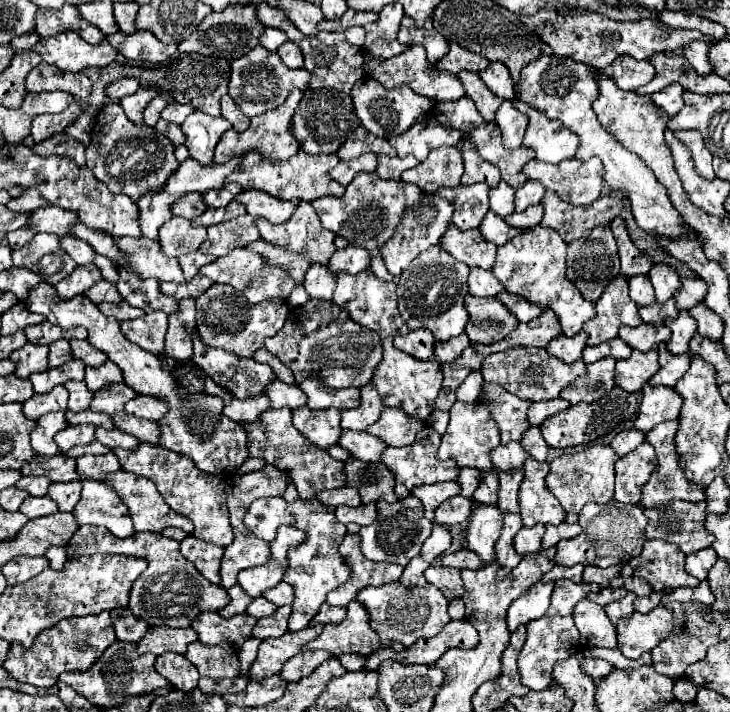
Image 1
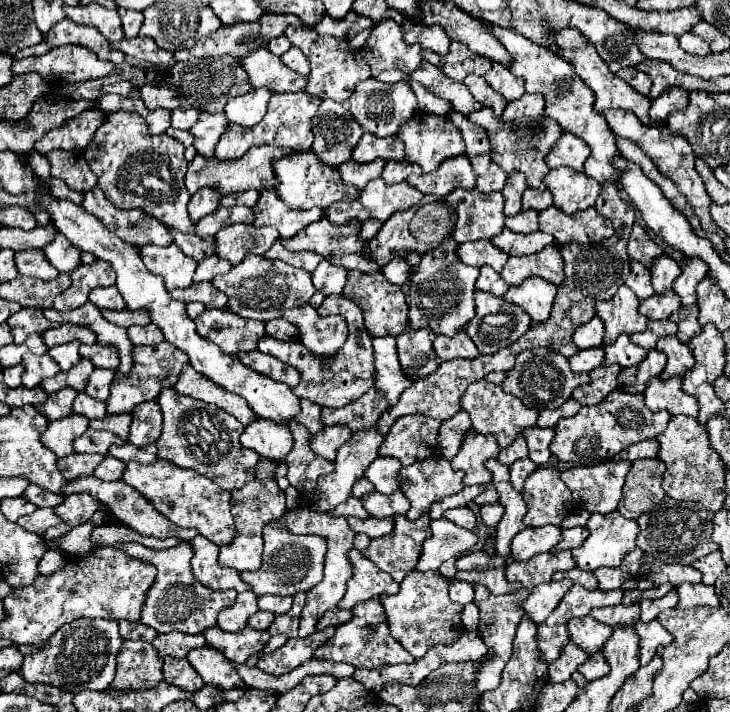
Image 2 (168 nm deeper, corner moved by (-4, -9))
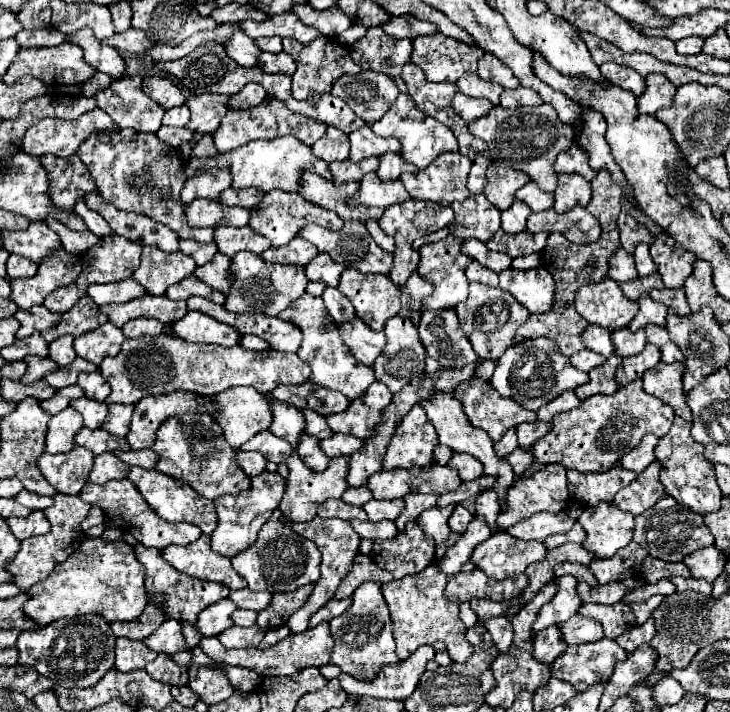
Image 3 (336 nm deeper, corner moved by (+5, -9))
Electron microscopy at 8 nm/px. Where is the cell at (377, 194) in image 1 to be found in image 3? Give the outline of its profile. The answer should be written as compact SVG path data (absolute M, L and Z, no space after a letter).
M374 172L368 174L360 182L360 190L352 198L352 204L364 204L364 206L376 206L376 208L388 208L392 204L408 200L410 194L406 192L404 184L400 180L384 182Z

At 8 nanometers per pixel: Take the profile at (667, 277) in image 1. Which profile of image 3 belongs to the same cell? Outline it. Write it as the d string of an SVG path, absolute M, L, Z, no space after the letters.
M640 242L634 250L634 260L636 260L636 270L640 276L648 276L652 272L656 272L656 264L652 262L650 258L650 252L648 252L648 244L646 242Z

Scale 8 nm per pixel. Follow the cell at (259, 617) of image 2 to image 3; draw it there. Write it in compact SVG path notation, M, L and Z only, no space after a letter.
M236 610L236 614L232 614L232 622L236 624L236 626L252 626L252 624L256 624L256 612L252 612L252 610Z

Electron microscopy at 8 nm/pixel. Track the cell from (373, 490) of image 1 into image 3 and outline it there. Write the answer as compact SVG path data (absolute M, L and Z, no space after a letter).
M370 500L364 504L364 510L368 514L370 522L380 522L380 520L394 520L400 516L404 510L404 500L392 500L392 502L380 502L380 500Z

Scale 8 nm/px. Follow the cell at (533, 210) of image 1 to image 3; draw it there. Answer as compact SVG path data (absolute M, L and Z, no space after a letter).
M514 200L514 204L502 212L502 230L506 234L518 234L522 230L526 230L526 220L530 216L530 208L520 202L520 200Z

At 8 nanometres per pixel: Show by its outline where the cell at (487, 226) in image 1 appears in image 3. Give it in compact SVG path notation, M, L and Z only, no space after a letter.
M498 230L494 234L494 238L490 238L486 242L486 246L490 250L496 250L496 252L506 252L510 254L512 258L516 256L526 256L526 254L534 254L534 252L542 252L544 246L546 246L546 238L548 234L546 232L520 232L520 234L506 234L504 230Z

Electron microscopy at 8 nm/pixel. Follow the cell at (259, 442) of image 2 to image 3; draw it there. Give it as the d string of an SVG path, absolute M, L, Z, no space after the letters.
M264 430L264 432L260 432L260 434L256 434L256 438L252 438L252 440L248 440L244 446L240 446L242 450L256 450L256 452L260 452L266 460L270 460L270 462L276 462L276 464L280 464L280 462L286 462L286 458L292 454L292 446L290 446L290 442L284 442L282 438L276 438L272 432L268 432L268 430Z

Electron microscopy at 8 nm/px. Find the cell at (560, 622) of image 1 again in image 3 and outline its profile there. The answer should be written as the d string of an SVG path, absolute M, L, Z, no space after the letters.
M586 582L578 584L578 594L584 604L596 602L596 604L616 604L626 594L630 594L632 588L624 586L622 582L608 582L604 586L588 586Z

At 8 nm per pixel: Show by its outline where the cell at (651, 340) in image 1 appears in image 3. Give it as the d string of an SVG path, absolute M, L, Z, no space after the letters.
M642 294L638 298L638 304L640 304L640 310L638 310L638 314L634 316L634 320L630 322L628 328L638 330L638 328L644 328L648 324L664 326L664 318L666 318L666 310L668 310L666 304L652 302L652 298L648 294Z

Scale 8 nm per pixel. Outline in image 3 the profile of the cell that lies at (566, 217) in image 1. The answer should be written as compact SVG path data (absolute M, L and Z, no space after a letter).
M572 208L564 214L558 214L554 210L534 212L528 218L528 230L530 232L562 232L570 242L576 244L588 244L596 242L600 238L600 224L592 214L588 214L586 208Z

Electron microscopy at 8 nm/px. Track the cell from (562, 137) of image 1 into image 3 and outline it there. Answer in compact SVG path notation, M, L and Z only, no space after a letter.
M574 144L568 152L560 154L554 166L556 166L556 172L564 172L564 174L582 174L588 182L594 180L596 174L598 174L596 170L590 168L588 156L584 154L584 150L582 150L578 144Z

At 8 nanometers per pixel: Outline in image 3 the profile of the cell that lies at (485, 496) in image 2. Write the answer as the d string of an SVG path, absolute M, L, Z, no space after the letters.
M484 490L484 494L478 494L476 514L486 520L486 524L490 526L492 532L498 530L498 526L496 526L498 512L500 512L500 502L498 502L498 494L494 490Z

